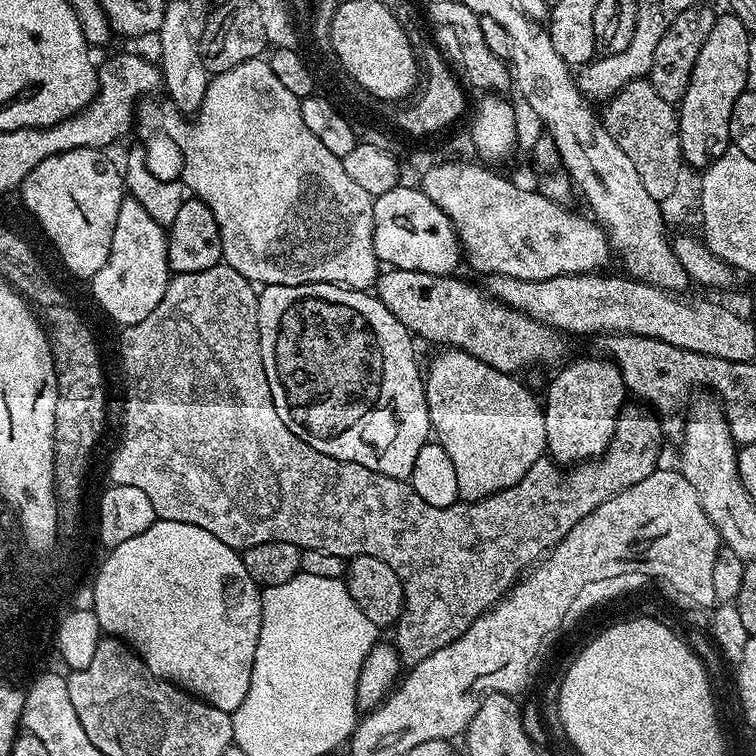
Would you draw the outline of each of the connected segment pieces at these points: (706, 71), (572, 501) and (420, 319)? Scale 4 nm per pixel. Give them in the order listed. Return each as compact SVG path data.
M720 14L698 50L690 86L686 86L686 94L678 105L682 160L693 169L707 168L730 147L730 110L734 110L734 102L749 87L748 40L750 33L737 16Z
M223 262L215 264L213 268L197 272L177 272L169 279L166 294L162 294L162 302L158 302L158 306L154 306L154 310L150 310L150 314L146 314L146 318L142 318L142 322L129 324L121 331L124 332L120 336L120 368L124 371L124 429L120 432L120 445L117 446L116 453L112 456L112 465L108 468L109 481L122 486L138 486L140 490L145 491L159 519L193 524L214 534L214 538L226 542L226 546L237 550L243 550L262 542L281 540L290 542L302 550L306 548L326 550L330 554L338 554L345 558L353 556L382 558L382 562L386 562L386 566L390 566L390 570L394 570L394 574L398 574L404 591L404 610L394 628L396 631L394 644L405 665L416 664L434 650L449 644L451 640L457 640L468 629L469 624L474 623L483 612L487 612L497 600L501 599L500 583L510 579L515 572L523 573L541 553L551 549L554 542L560 539L561 529L556 529L560 520L564 526L575 524L580 517L589 516L594 509L602 506L602 502L614 498L622 490L642 482L642 478L657 471L656 459L660 456L660 424L654 417L647 416L646 413L639 412L638 409L631 408L631 406L625 406L620 409L620 415L616 417L616 432L612 435L607 450L599 453L598 458L588 458L569 467L572 469L569 470L568 476L559 468L561 465L555 459L541 458L538 462L534 462L534 466L530 466L530 470L526 470L524 477L512 488L468 503L457 502L450 506L430 506L430 502L418 498L418 494L408 480L390 478L386 474L366 470L366 466L330 458L330 454L322 454L318 450L314 450L314 446L307 444L301 436L294 434L294 430L290 430L290 426L286 426L286 422L282 422L278 410L274 410L270 382L266 382L266 366L262 366L260 331L256 325L258 322L257 299L258 292L253 281L238 274L238 270L234 270Z
M389 267L376 280L374 295L380 299L382 306L406 326L413 337L433 340L440 346L451 346L461 352L469 352L474 358L486 362L486 366L494 366L494 370L509 374L519 373L519 368L528 368L540 359L552 360L560 352L560 344L553 333L537 320L533 320L527 312L520 312L517 308L506 306L500 300L489 298L483 291L475 292L464 280L455 280L455 275L435 276L429 272L418 270L402 270Z

